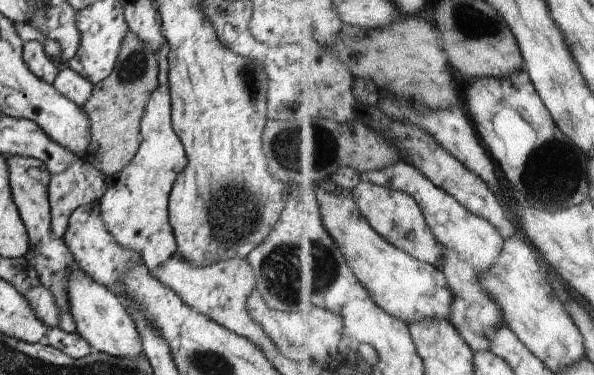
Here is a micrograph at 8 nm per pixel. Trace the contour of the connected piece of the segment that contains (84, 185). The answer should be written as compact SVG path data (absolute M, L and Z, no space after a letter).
M75 159L65 170L53 173L48 186L51 209L51 236L61 239L68 225L69 215L81 205L99 202L106 193L106 184L91 176L97 169L83 159Z

